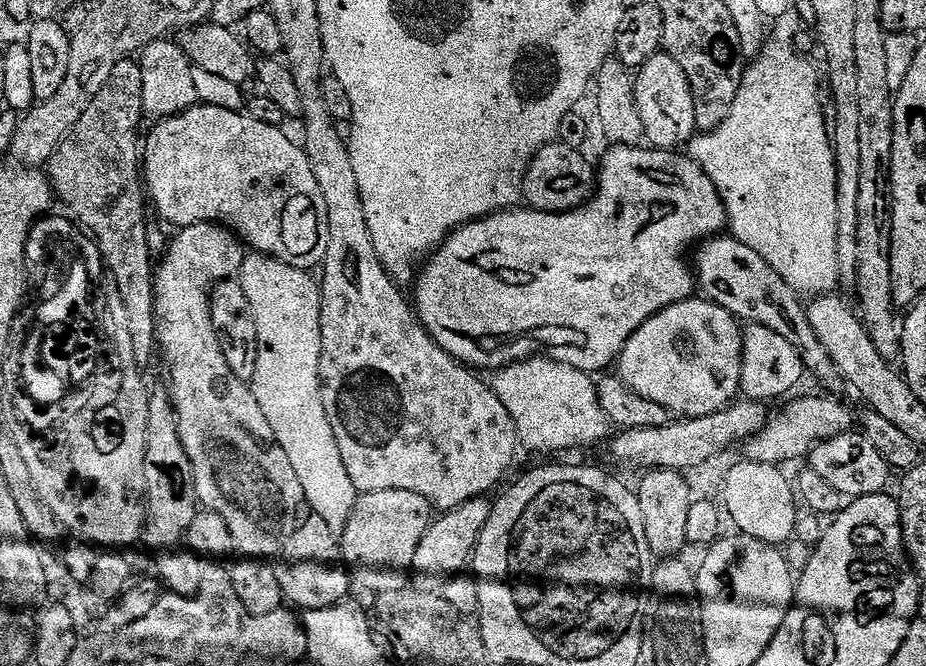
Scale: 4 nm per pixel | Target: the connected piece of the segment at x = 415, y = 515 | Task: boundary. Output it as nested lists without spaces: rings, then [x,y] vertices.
[[[382,490],[357,495],[350,522],[346,522],[342,533],[342,560],[351,579],[369,588],[372,594],[401,592],[409,587],[418,542],[422,542],[432,523],[434,509],[422,494]]]

